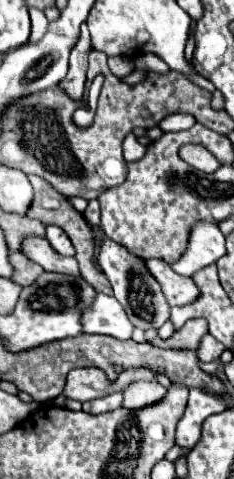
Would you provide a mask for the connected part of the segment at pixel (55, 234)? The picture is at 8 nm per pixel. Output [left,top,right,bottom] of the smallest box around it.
[47,226,75,256]

